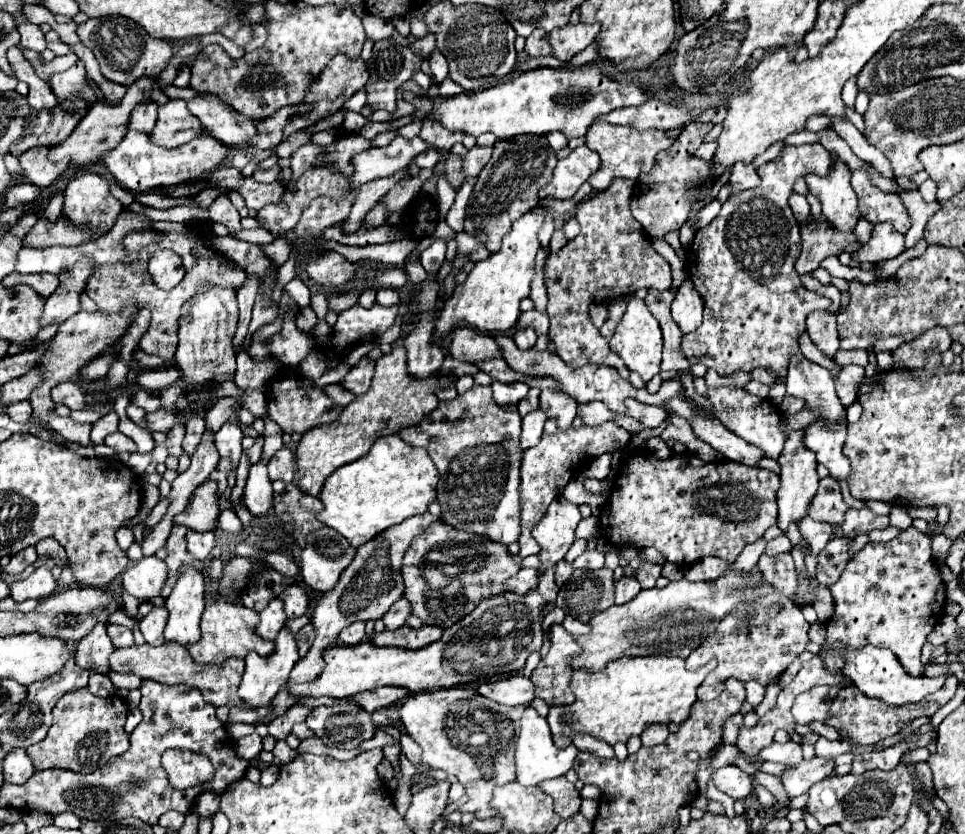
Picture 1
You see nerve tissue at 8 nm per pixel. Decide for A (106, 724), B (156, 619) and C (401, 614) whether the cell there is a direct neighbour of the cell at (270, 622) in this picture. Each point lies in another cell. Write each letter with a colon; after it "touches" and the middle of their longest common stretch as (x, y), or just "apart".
A: apart
B: apart
C: apart

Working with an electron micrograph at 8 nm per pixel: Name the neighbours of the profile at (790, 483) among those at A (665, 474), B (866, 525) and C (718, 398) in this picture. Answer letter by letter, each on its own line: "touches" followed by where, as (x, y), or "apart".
A: touches (776, 499)
B: apart
C: touches (783, 448)

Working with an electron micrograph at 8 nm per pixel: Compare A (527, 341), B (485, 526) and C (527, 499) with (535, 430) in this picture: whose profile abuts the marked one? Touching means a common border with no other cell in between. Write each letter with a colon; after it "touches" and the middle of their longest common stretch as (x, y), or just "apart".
A: apart
B: touches (520, 435)
C: touches (536, 444)

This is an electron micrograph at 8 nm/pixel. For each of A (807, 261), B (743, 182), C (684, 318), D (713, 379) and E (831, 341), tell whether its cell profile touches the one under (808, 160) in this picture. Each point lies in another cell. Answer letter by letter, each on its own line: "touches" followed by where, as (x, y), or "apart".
A: touches (800, 250)
B: touches (751, 188)
C: touches (702, 303)
D: touches (720, 374)
E: touches (808, 316)

